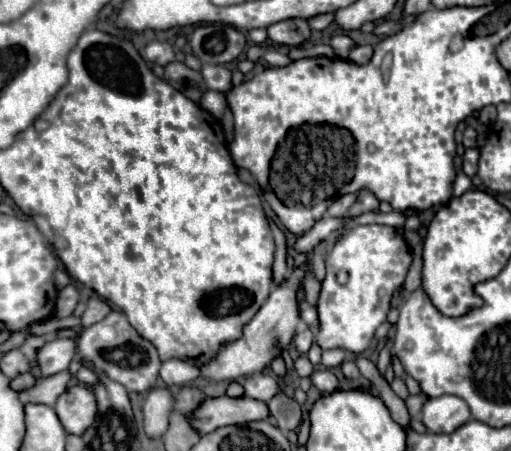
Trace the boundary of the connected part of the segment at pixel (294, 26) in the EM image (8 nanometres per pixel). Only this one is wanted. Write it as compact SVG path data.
M290 18L290 20L282 20L276 22L268 28L268 38L276 44L284 44L284 46L298 46L302 44L306 38L310 36L310 28L304 20L298 18Z

